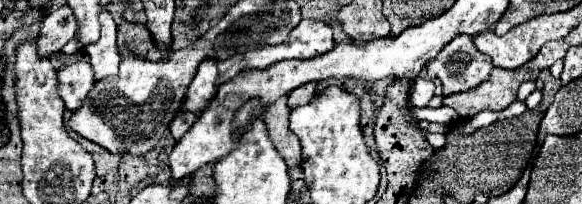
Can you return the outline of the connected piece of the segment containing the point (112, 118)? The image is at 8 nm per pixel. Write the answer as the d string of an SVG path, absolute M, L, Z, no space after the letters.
M204 40L172 52L172 58L160 62L148 62L126 52L120 62L118 76L96 82L82 108L72 114L68 124L82 138L104 146L112 154L126 152L132 156L142 156L152 150L168 130L170 120L176 116L178 106L184 102L190 78L194 78L200 62L206 58L218 60L212 44Z

